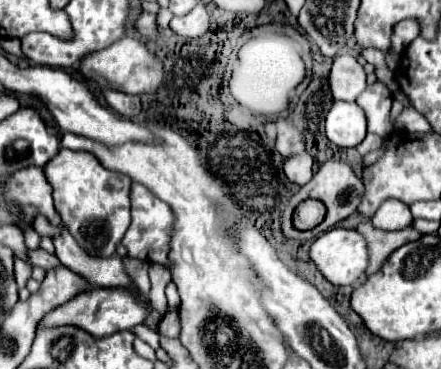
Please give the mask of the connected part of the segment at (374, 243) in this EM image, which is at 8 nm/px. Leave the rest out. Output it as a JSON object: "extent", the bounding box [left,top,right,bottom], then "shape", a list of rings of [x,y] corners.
{"extent":[356,221,420,269],"shape":[[[362,221],[356,227],[356,231],[362,233],[368,241],[368,249],[372,253],[372,265],[370,265],[372,269],[382,269],[384,261],[392,255],[392,251],[396,251],[398,247],[410,241],[420,239],[420,233],[412,227],[406,227],[400,231],[382,231],[382,229],[376,229],[370,221]]]}

